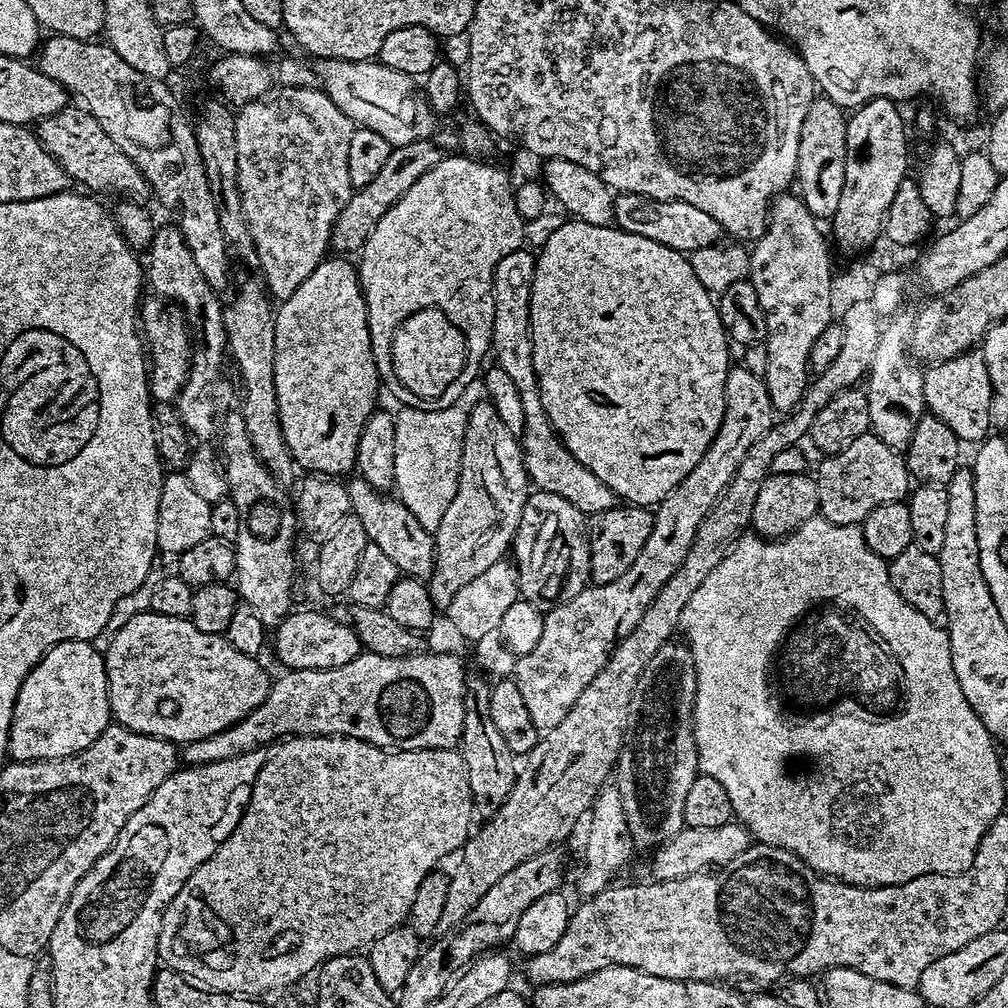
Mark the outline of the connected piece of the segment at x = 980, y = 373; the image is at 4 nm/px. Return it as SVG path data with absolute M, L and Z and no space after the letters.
M979 351L963 352L958 358L931 365L924 372L924 406L937 416L962 442L980 442L989 435L990 422L990 374L986 374L986 362Z

